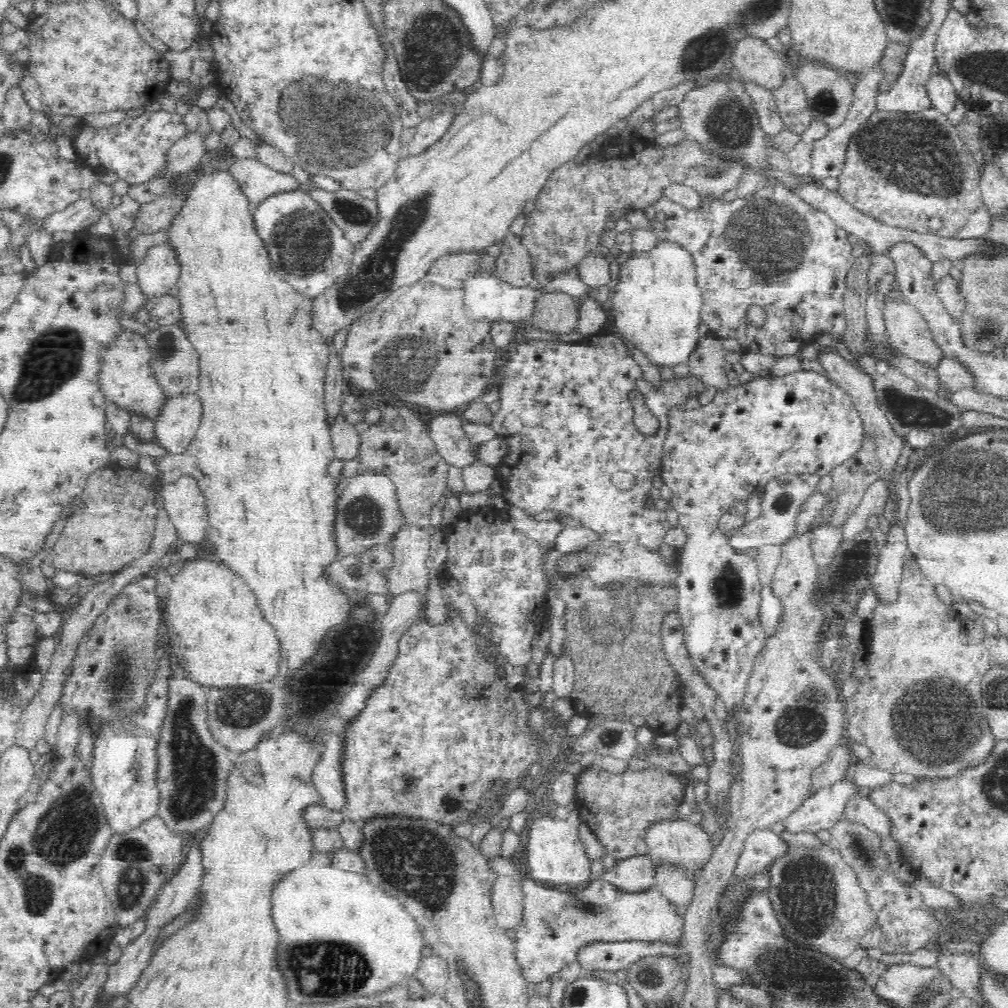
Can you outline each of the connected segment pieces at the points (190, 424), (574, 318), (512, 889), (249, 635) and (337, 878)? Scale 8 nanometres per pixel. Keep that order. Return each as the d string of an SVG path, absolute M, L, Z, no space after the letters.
M176 393L170 396L164 405L162 415L157 418L155 424L155 439L161 445L161 450L172 455L183 454L183 451L192 442L192 438L197 434L202 421L202 402L198 393Z
M544 291L534 308L536 326L552 334L570 336L579 322L579 308L574 299L568 293Z
M510 875L497 876L491 888L491 904L496 925L506 932L517 930L524 914L520 879Z
M195 558L192 561L183 561L180 566L182 566L180 572L175 573L169 588L167 612L174 634L186 638L186 640L178 640L178 646L187 677L204 686L237 687L272 680L274 674L279 672L278 642L274 630L262 620L254 594L246 588L246 584L242 584L242 580L226 566L210 560Z
M316 861L292 870L274 886L272 916L282 936L278 948L280 970L286 976L290 998L298 1002L332 1002L340 996L372 996L400 984L418 970L424 936L418 922L392 896L384 894L362 872L343 871Z

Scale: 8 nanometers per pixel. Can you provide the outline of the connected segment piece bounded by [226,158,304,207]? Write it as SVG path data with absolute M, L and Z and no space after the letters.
M230 158L226 169L252 207L270 195L304 187L292 175L274 172L257 158Z

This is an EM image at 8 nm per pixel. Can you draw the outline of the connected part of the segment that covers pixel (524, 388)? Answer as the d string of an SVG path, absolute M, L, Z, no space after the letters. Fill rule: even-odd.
M616 335L590 336L578 344L558 344L558 340L540 339L518 342L501 356L496 387L500 393L500 408L490 426L498 439L509 445L509 454L496 470L497 480L505 487L501 497L503 501L534 516L548 510L563 512L578 524L597 531L603 540L616 543L640 540L642 522L646 524L648 520L648 524L652 524L656 513L660 513L659 544L662 544L670 525L664 512L646 508L644 500L661 473L667 410L674 403L683 404L690 395L698 396L704 390L704 384L693 376L674 376L662 380L660 388L649 386L641 366L633 359L630 349L625 347L625 341ZM634 390L640 392L644 406L661 425L654 434L642 434L634 426L634 408L628 399L628 394ZM616 472L633 475L636 478L634 488L622 491L614 487L612 478Z

